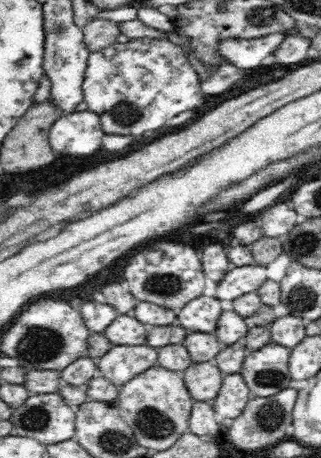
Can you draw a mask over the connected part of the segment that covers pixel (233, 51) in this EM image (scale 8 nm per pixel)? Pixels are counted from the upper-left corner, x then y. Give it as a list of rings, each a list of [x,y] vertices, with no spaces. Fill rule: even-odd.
[[[293,26],[291,30],[274,32],[256,39],[227,39],[220,42],[220,54],[231,64],[242,69],[255,69],[269,62],[279,45],[288,36],[299,35],[303,26]]]

